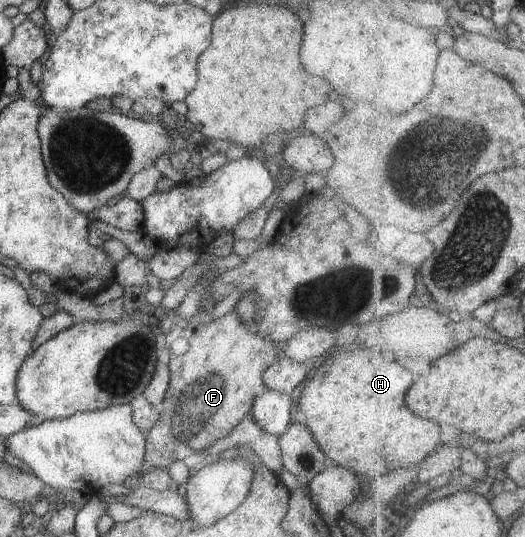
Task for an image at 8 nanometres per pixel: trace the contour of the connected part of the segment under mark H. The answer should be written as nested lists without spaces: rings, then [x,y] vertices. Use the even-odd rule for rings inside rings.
[[[363,341],[363,351],[333,355],[333,363],[321,365],[316,373],[301,389],[299,414],[304,416],[303,425],[309,429],[313,439],[327,459],[349,469],[362,481],[385,476],[395,469],[405,469],[411,465],[422,465],[438,449],[441,443],[441,427],[423,421],[409,411],[405,405],[405,395],[413,385],[413,375],[403,369],[399,361],[387,361],[384,350],[378,342]]]

